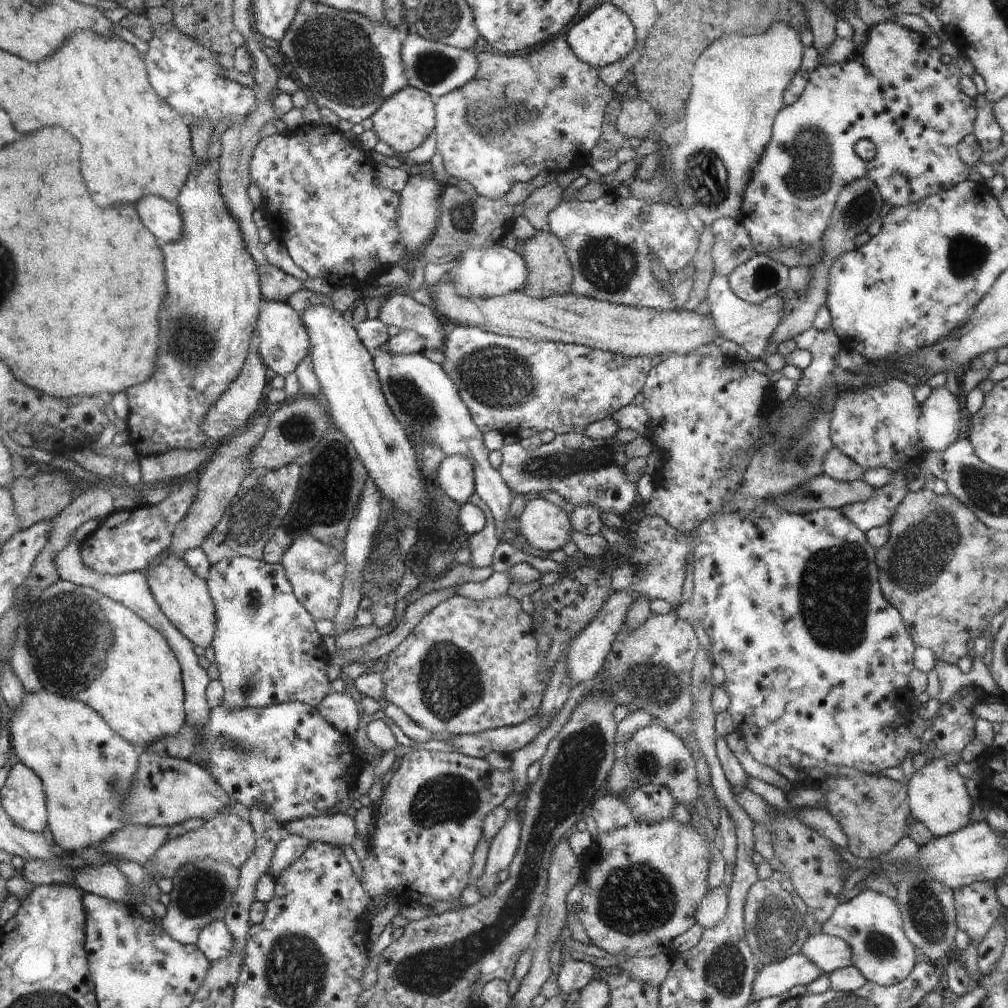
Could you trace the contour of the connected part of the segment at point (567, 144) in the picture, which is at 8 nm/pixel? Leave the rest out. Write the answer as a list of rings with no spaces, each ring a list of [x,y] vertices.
[[[562,36],[545,42],[536,50],[528,51],[523,55],[506,55],[495,52],[479,52],[477,54],[479,67],[474,78],[470,79],[464,86],[454,89],[437,99],[440,102],[440,126],[436,126],[437,151],[443,156],[444,170],[450,180],[467,180],[477,190],[477,194],[488,198],[503,199],[512,194],[512,185],[516,182],[530,182],[539,172],[544,169],[557,173],[568,170],[578,170],[588,164],[590,152],[600,141],[600,126],[604,122],[604,110],[608,106],[608,100],[612,98],[612,89],[599,77],[599,69],[590,66],[581,60],[571,49],[571,45]]]

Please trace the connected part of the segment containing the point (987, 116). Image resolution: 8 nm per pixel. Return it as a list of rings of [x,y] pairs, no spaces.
[[[978,94],[974,98],[974,104],[977,108],[977,117],[973,120],[972,134],[977,138],[983,152],[996,150],[1002,144],[1001,138],[1004,136],[1004,132],[995,119],[993,103]]]

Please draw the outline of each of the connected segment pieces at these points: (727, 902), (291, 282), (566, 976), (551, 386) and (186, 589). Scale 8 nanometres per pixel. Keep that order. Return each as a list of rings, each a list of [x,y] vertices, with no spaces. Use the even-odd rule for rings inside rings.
[[[722,883],[708,893],[704,902],[700,904],[700,909],[696,918],[698,924],[703,928],[716,926],[727,917],[727,912],[731,906],[731,898],[728,896],[730,887]]]
[[[271,264],[260,267],[259,282],[263,285],[265,301],[286,303],[294,292],[303,288],[303,281]]]
[[[572,957],[562,958],[556,982],[560,995],[566,998],[571,992],[580,992],[592,980],[594,972],[598,970],[590,963]]]
[[[448,326],[445,341],[441,349],[444,354],[444,362],[440,365],[452,378],[456,388],[459,390],[460,396],[472,418],[476,422],[480,430],[485,433],[488,431],[500,431],[504,437],[514,434],[517,435],[524,428],[534,428],[538,433],[543,430],[552,430],[556,435],[564,433],[583,433],[591,422],[602,421],[603,418],[611,417],[614,412],[625,407],[626,404],[632,403],[636,392],[642,390],[645,386],[644,380],[651,372],[652,358],[648,357],[624,357],[621,354],[612,351],[603,351],[602,349],[592,349],[584,345],[575,345],[572,343],[559,343],[554,341],[533,341],[533,340],[516,340],[516,337],[507,337],[506,335],[496,336],[496,333],[482,332],[479,328],[469,326]]]
[[[169,551],[156,556],[150,565],[140,572],[143,572],[150,592],[166,618],[194,646],[205,649],[211,646],[217,629],[217,616],[207,581],[200,578],[182,557]]]

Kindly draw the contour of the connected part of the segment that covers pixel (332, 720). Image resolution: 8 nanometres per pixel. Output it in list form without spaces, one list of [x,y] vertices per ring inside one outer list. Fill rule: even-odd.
[[[333,690],[316,709],[328,724],[353,740],[361,722],[361,710],[350,694],[337,693]]]

